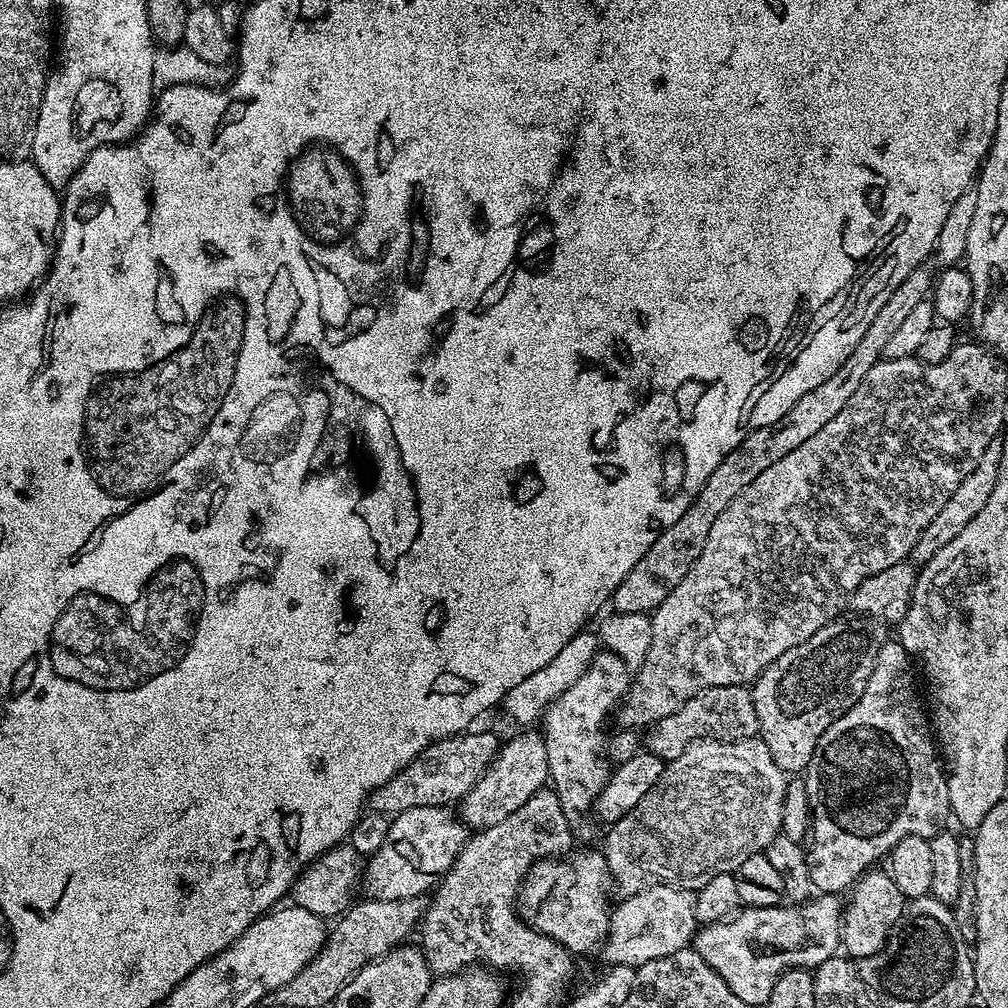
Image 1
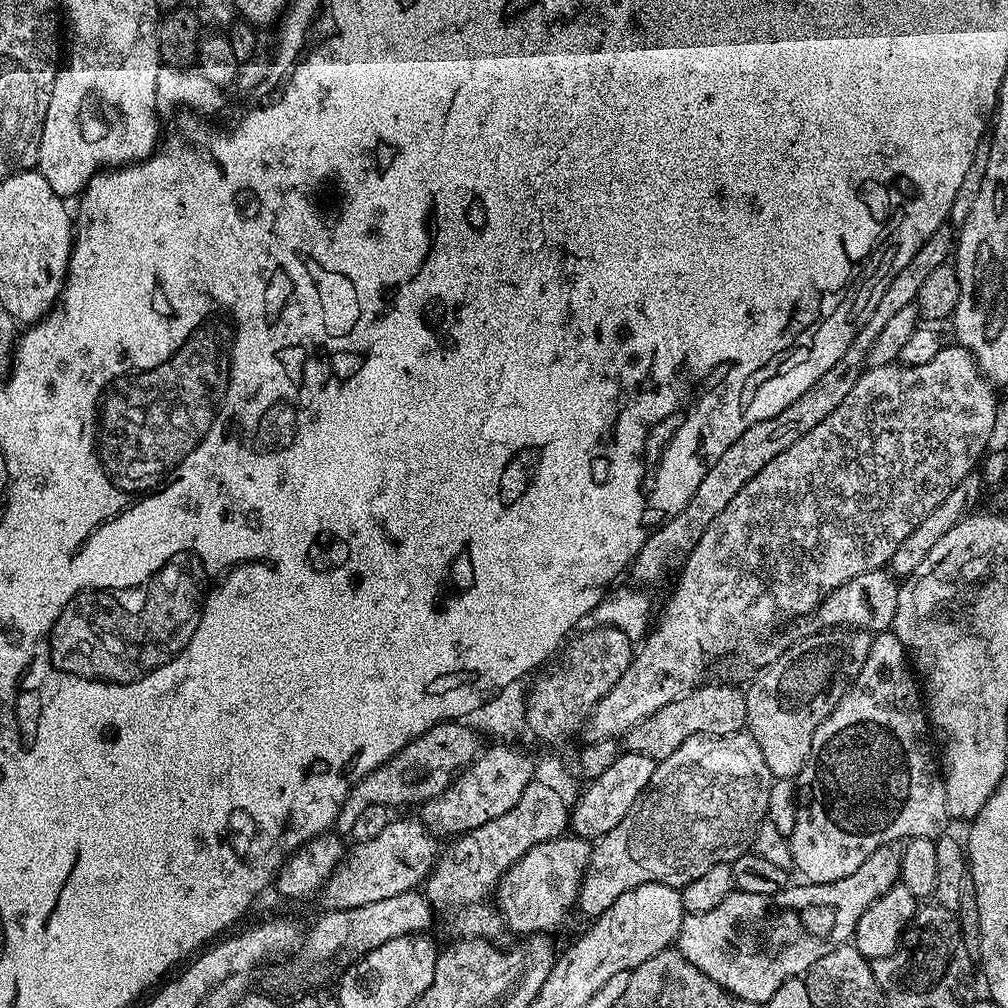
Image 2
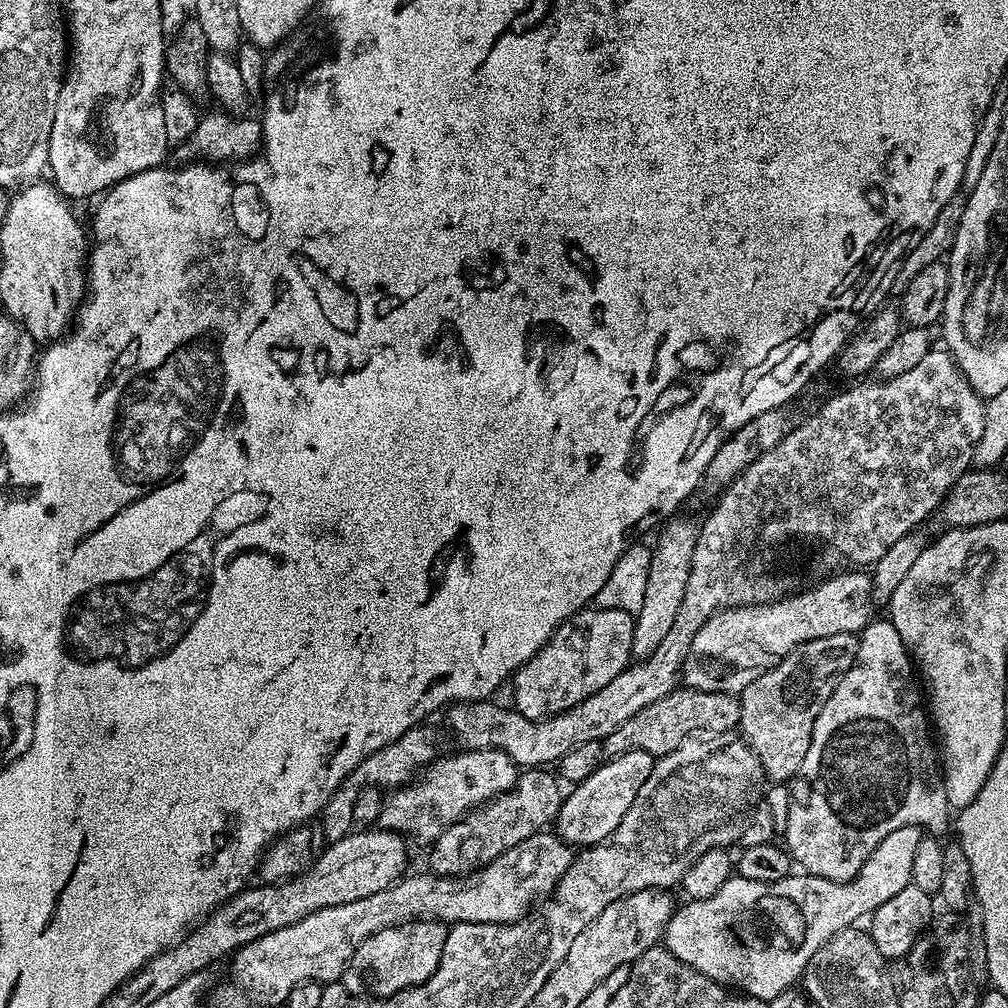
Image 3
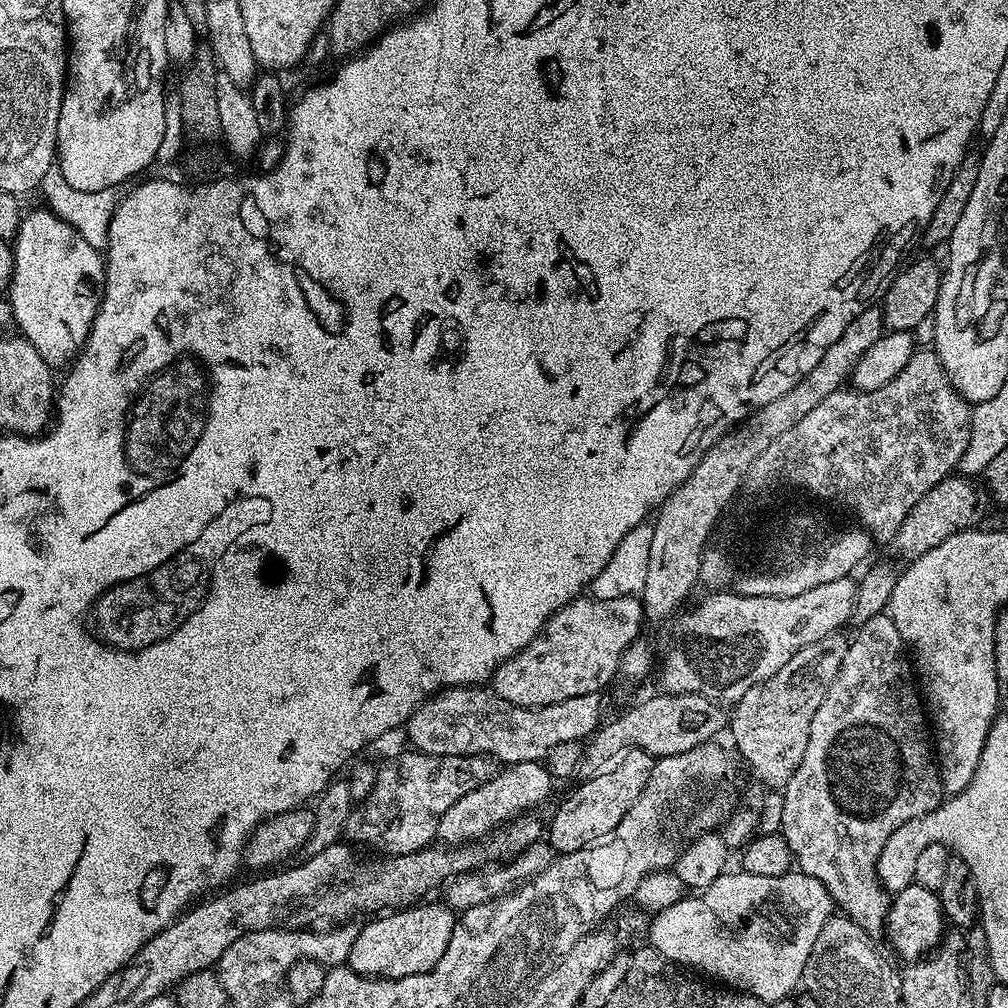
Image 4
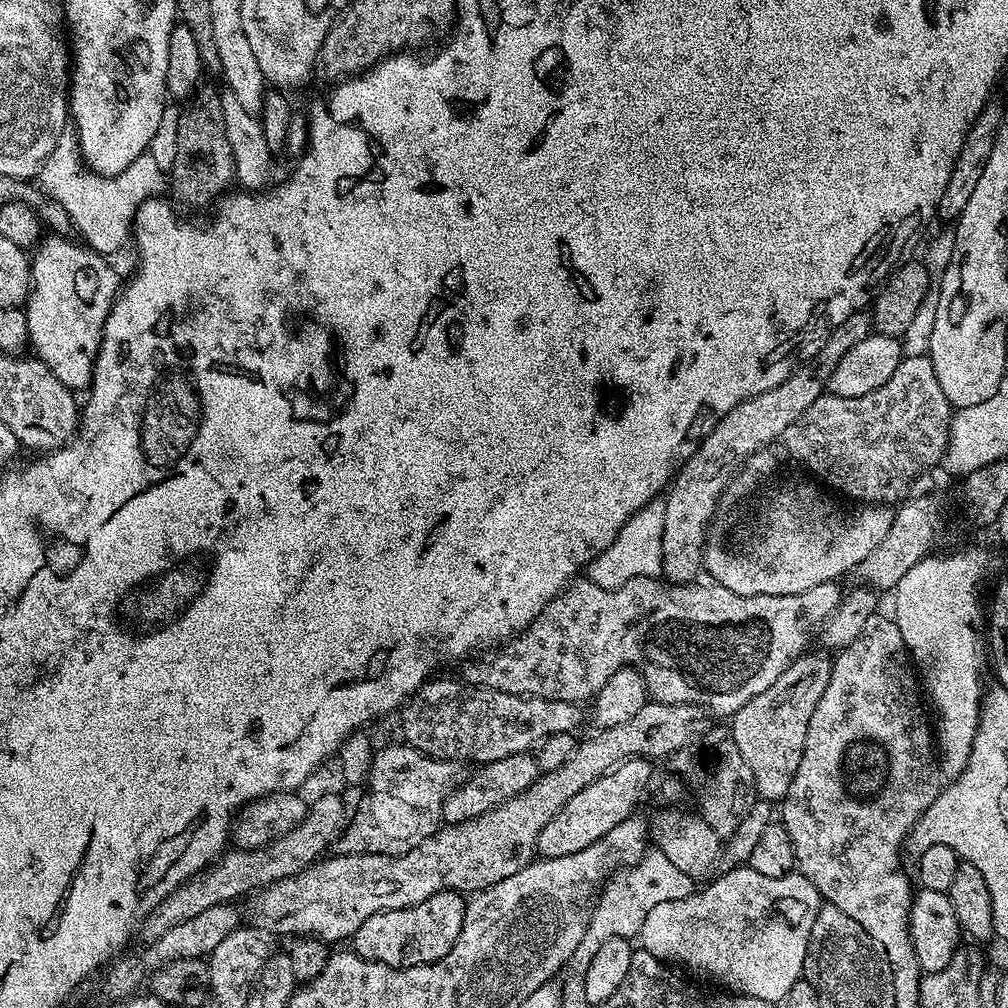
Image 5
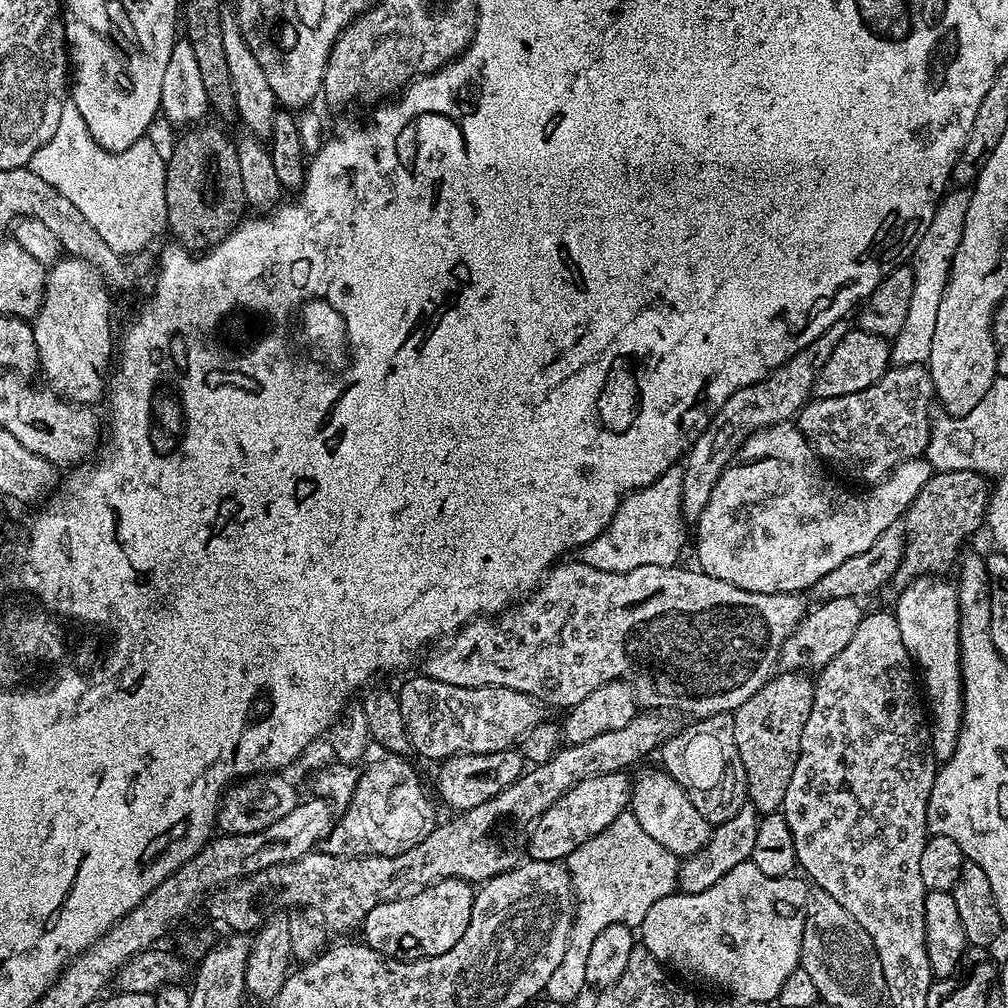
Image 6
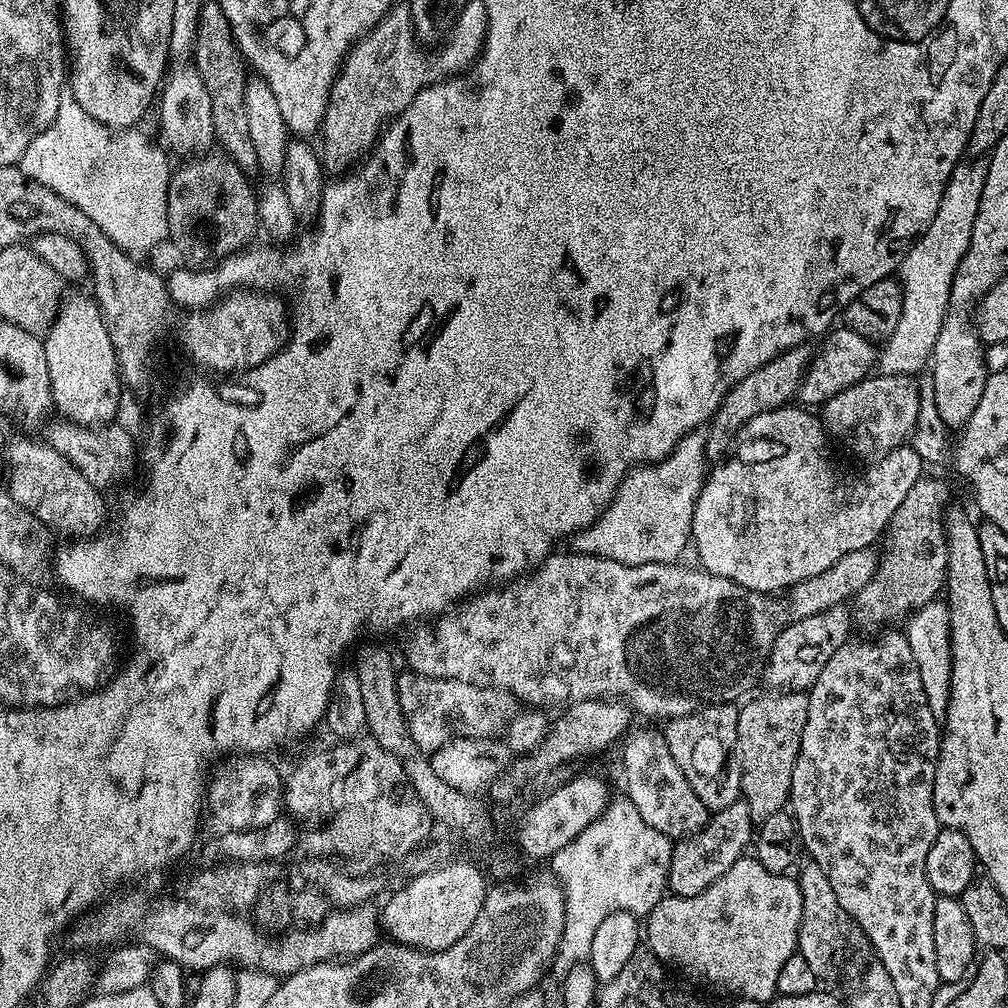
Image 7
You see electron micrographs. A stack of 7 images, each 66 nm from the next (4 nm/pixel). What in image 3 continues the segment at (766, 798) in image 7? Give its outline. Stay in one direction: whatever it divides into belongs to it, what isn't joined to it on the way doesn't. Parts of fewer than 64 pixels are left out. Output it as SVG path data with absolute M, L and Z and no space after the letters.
M855 632L826 634L826 638L814 638L810 642L797 646L789 656L783 656L769 672L754 678L754 682L750 682L750 686L746 686L744 691L739 693L739 735L743 736L746 743L754 750L764 775L769 781L791 781L796 771L802 766L802 758L806 758L806 750L810 750L814 722L818 718L822 706L834 694L840 677L845 676L852 668L859 645L860 638Z

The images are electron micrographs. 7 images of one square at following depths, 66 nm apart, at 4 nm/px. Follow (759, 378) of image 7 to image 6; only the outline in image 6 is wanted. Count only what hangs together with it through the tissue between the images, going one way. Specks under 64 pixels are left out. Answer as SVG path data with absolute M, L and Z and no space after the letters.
M847 319L834 322L830 330L826 330L810 346L798 350L782 366L778 366L769 376L754 382L750 386L742 386L714 414L714 418L706 426L706 430L692 444L686 453L686 461L683 463L684 481L682 482L682 512L689 521L700 519L706 502L710 502L710 494L722 474L722 470L728 468L737 450L741 448L749 436L758 430L770 427L771 424L783 424L791 421L799 413L800 409L808 403L816 386L816 375L822 366L826 366L826 358L834 352L834 346L846 338L850 331Z

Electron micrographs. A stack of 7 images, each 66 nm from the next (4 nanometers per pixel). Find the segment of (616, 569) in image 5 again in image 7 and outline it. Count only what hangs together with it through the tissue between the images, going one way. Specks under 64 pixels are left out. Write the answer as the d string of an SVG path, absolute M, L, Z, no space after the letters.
M703 431L687 432L666 459L633 467L620 483L620 489L612 495L603 516L599 516L589 528L584 528L571 537L571 551L598 558L610 558L623 564L670 564L679 561L684 547L689 547L692 539L696 495L700 492L700 485L706 475L704 460L706 461L707 447L708 438Z

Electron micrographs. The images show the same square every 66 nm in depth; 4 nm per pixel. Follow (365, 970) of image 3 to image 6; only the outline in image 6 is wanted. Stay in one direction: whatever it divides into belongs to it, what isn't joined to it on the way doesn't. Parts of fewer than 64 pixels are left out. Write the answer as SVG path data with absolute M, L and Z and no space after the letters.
M452 876L429 884L411 894L405 894L390 902L382 902L366 914L362 925L363 943L387 956L402 960L426 960L429 956L446 954L470 926L470 914L474 906L474 888L469 881Z

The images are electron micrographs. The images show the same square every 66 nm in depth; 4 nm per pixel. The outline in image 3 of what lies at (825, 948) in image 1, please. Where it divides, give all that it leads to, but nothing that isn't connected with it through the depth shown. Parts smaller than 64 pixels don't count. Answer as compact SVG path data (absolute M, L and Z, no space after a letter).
M917 824L902 826L894 830L894 834L886 834L886 838L874 846L860 873L854 879L843 882L807 874L793 874L778 882L750 882L750 878L734 874L718 890L718 894L710 894L710 898L701 900L688 900L673 911L664 931L663 947L668 948L674 958L686 962L686 966L698 970L715 984L731 986L745 996L765 1002L778 998L778 994L789 991L795 985L792 983L803 977L810 958L818 954L823 944L830 942L830 938L845 928L853 927L857 923L855 920L871 917L882 902L894 898L894 894L912 883L914 853L921 838L922 830Z

